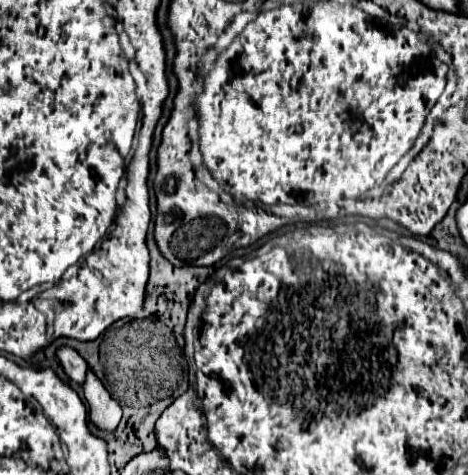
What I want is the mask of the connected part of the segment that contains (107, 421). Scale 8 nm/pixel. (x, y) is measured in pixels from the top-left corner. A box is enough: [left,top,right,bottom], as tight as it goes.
[84,368,122,430]

